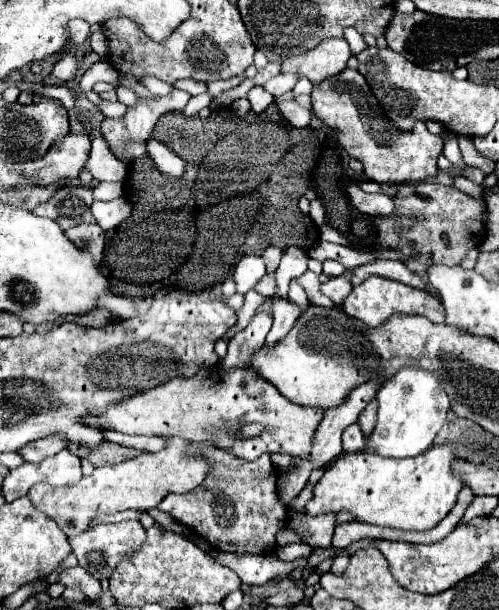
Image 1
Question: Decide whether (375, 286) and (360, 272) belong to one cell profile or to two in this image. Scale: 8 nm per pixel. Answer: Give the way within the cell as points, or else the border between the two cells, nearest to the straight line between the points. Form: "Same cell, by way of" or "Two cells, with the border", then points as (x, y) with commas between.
Two cells, with the border (354, 287), (362, 284), (362, 281), (365, 281), (368, 277), (375, 275), (396, 280), (415, 288), (429, 288)

